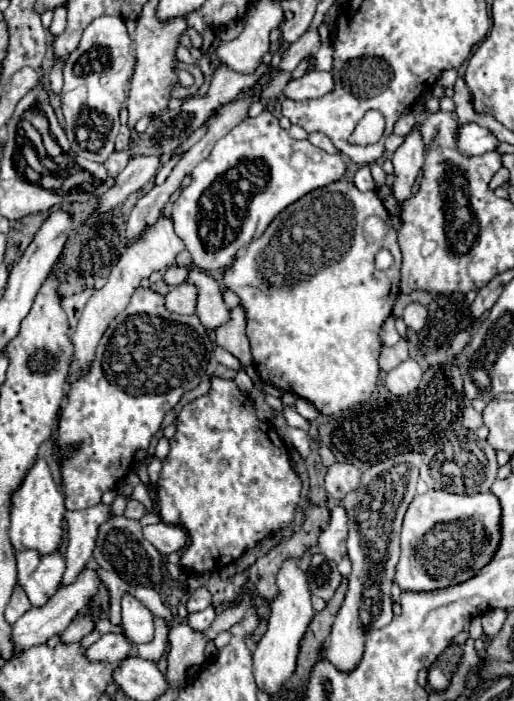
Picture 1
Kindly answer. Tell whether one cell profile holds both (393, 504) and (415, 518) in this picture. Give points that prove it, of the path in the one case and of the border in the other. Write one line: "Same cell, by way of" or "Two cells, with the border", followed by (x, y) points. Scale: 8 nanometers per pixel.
Two cells, with the border (396, 583), (394, 577), (401, 555), (400, 535), (403, 520), (410, 503), (412, 503), (417, 494)

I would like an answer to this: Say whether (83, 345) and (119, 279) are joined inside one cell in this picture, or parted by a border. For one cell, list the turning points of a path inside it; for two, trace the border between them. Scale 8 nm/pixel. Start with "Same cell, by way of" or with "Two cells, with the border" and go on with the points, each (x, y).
Same cell, by way of (104, 314)

